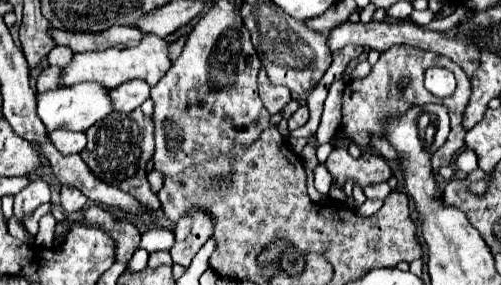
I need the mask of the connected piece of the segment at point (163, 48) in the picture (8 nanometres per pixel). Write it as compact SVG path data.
M147 34L143 36L143 42L139 42L139 46L133 48L107 48L107 50L97 50L97 52L75 52L73 60L63 68L61 72L61 86L71 86L71 84L79 84L79 82L99 82L103 84L103 88L115 88L123 82L129 80L145 80L149 86L155 86L159 82L159 78L165 76L165 72L171 68L169 62L169 42L165 42L159 36Z

